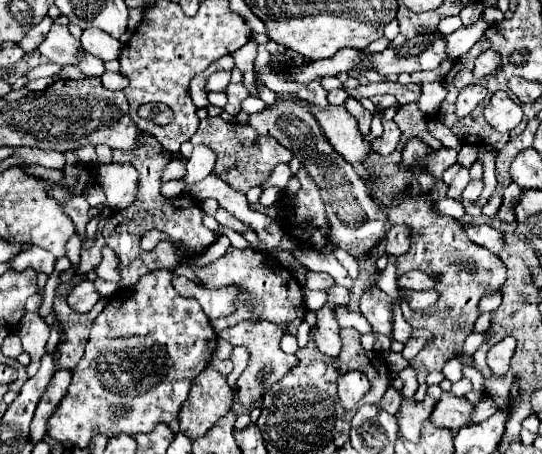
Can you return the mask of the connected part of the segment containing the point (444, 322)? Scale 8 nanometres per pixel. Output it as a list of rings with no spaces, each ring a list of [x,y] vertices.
[[[404,199],[400,205],[388,209],[388,223],[408,225],[412,235],[410,249],[402,257],[396,257],[398,277],[412,269],[436,277],[434,289],[438,291],[438,301],[426,311],[426,321],[418,321],[418,327],[430,329],[436,339],[410,359],[412,369],[428,373],[442,371],[446,361],[462,353],[464,339],[474,331],[474,323],[480,317],[480,299],[492,291],[500,291],[506,281],[506,265],[502,259],[472,243],[456,219],[438,217],[432,211],[432,205],[434,203],[428,203],[428,199]]]

